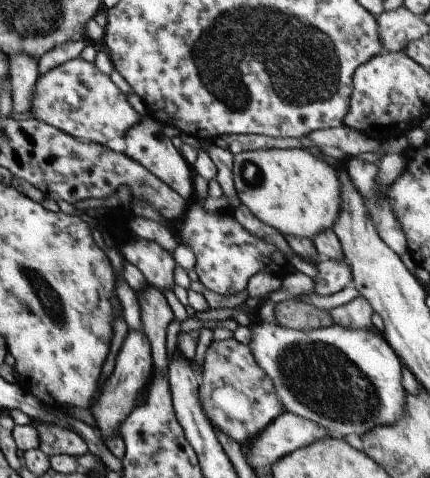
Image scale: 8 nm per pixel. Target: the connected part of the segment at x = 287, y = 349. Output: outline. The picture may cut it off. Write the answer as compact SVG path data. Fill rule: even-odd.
M255 318L255 323L249 327L251 332L251 341L248 346L257 362L257 365L271 378L274 385L275 393L278 395L279 401L284 407L284 411L288 414L296 415L301 419L316 423L324 429L329 436L335 439L347 437L347 435L359 435L360 437L371 431L374 427L381 424L392 424L403 413L404 403L406 400L406 388L402 384L403 363L400 357L393 351L389 342L384 338L383 334L376 329L364 330L343 327L333 324L329 327L315 328L309 331L301 331L293 328L286 328L281 324L273 324L260 318Z

